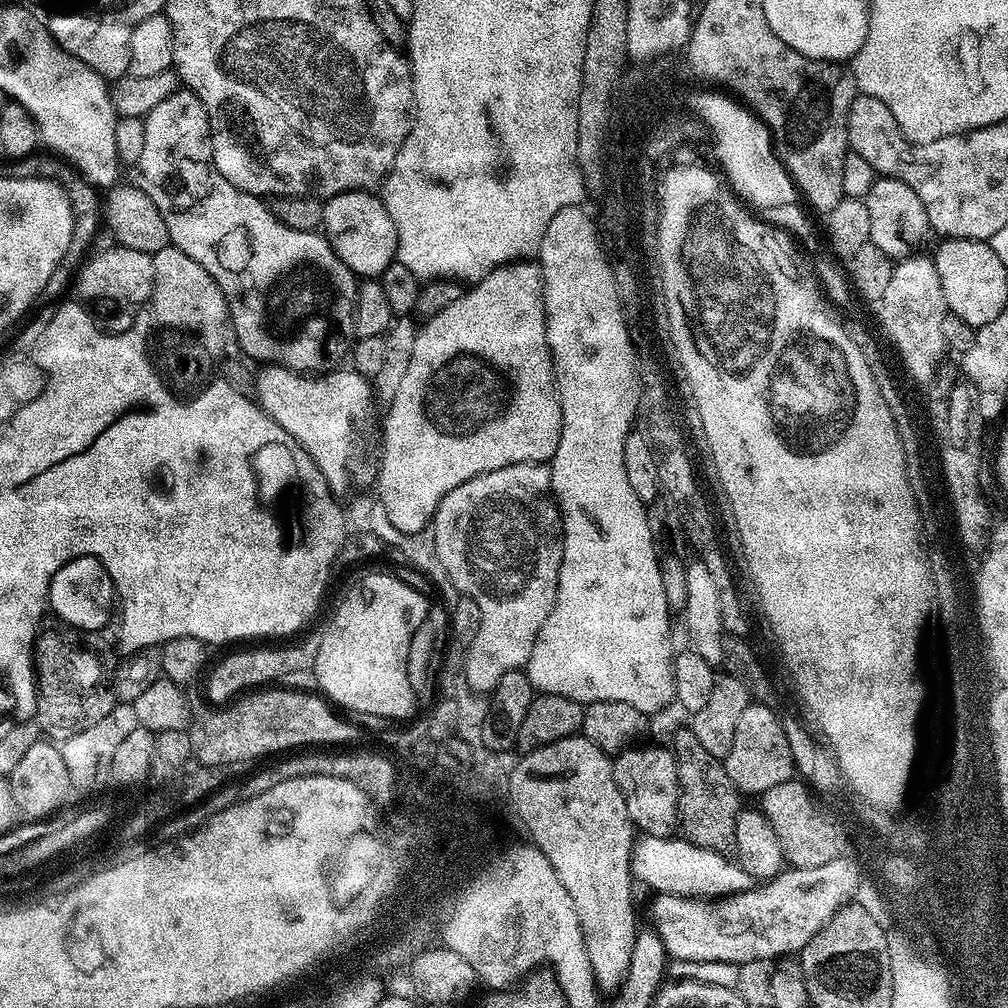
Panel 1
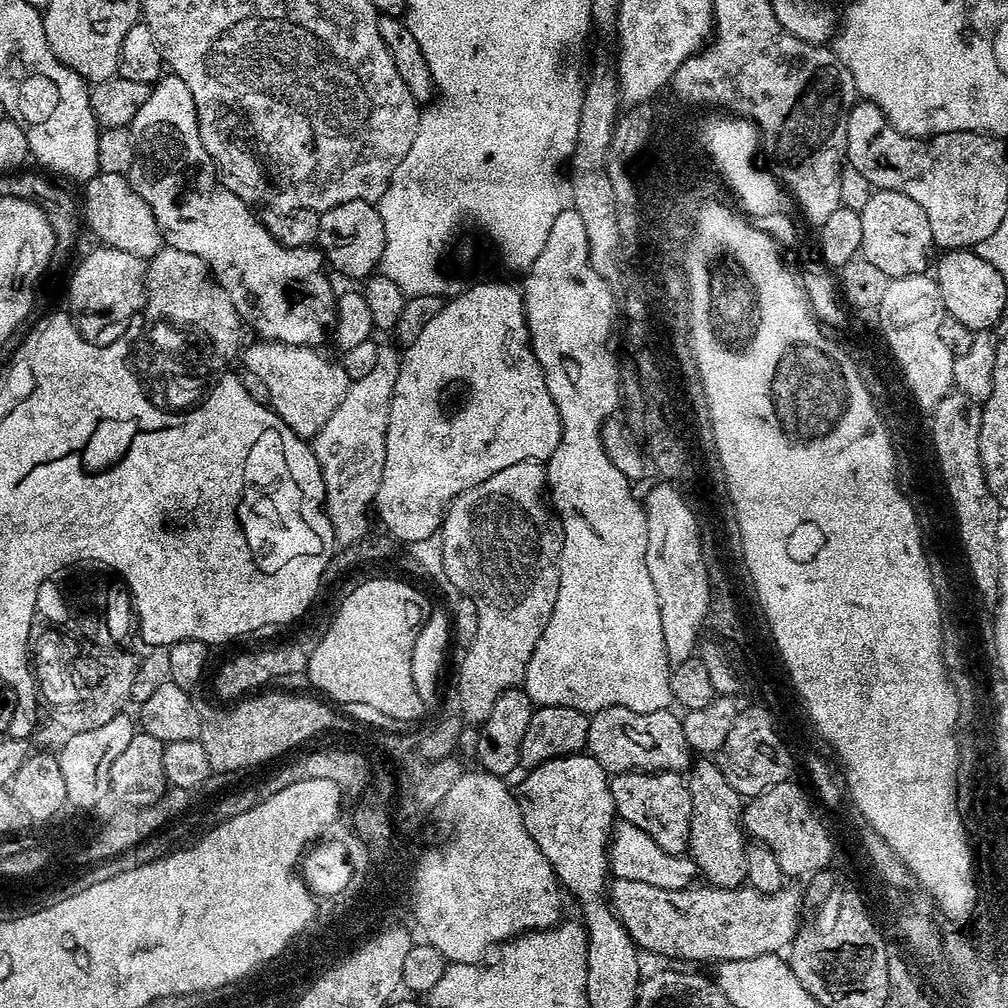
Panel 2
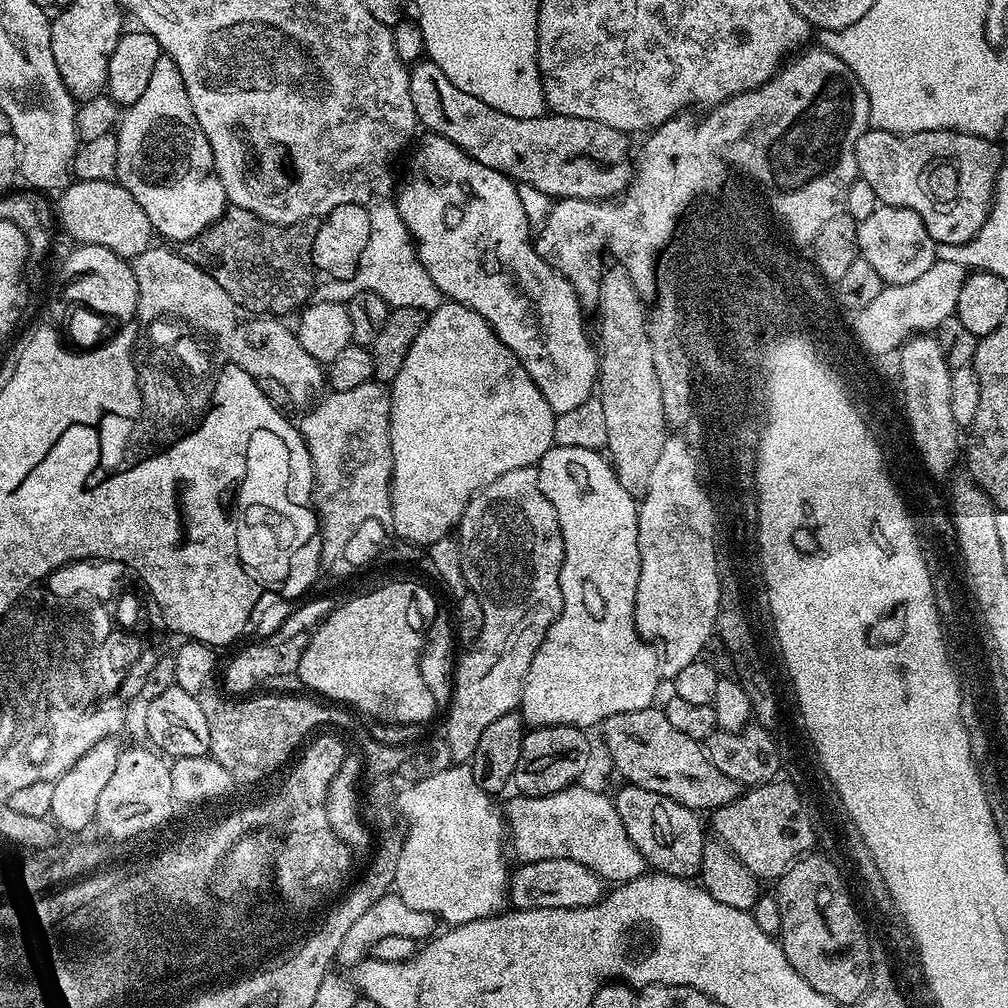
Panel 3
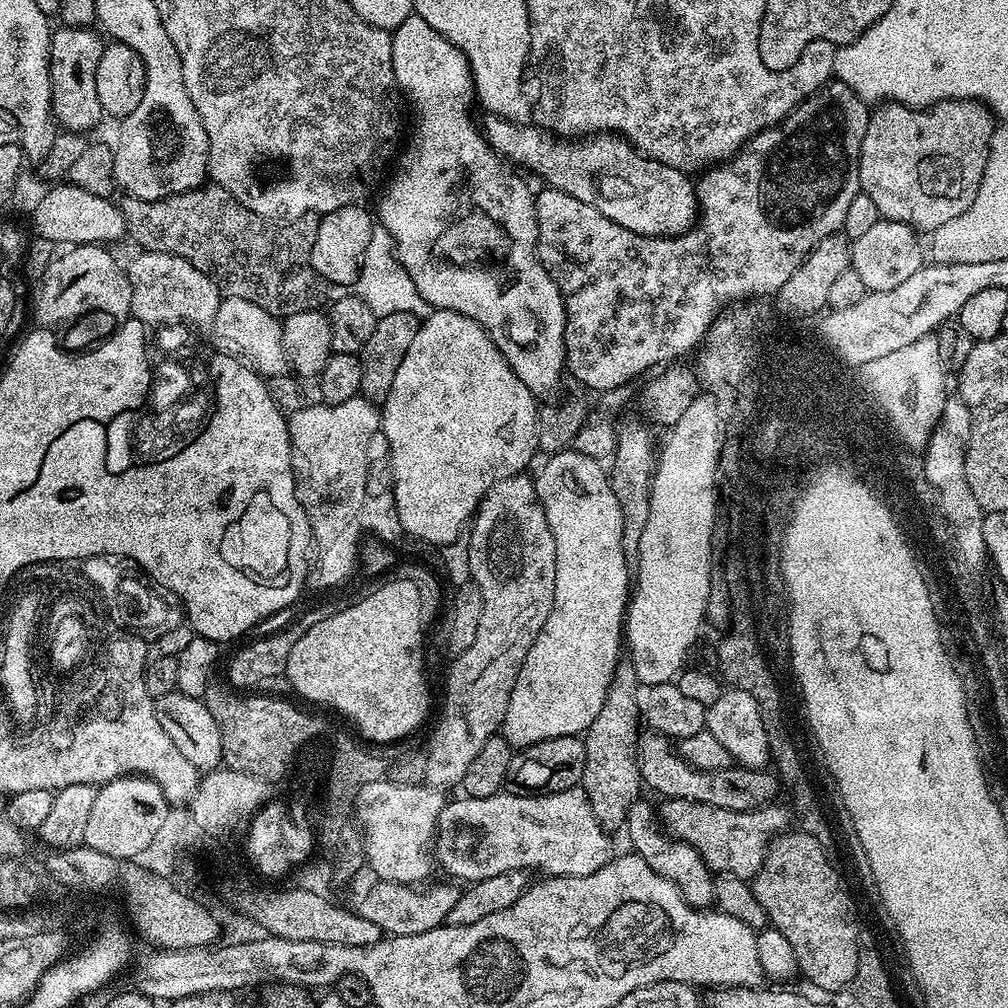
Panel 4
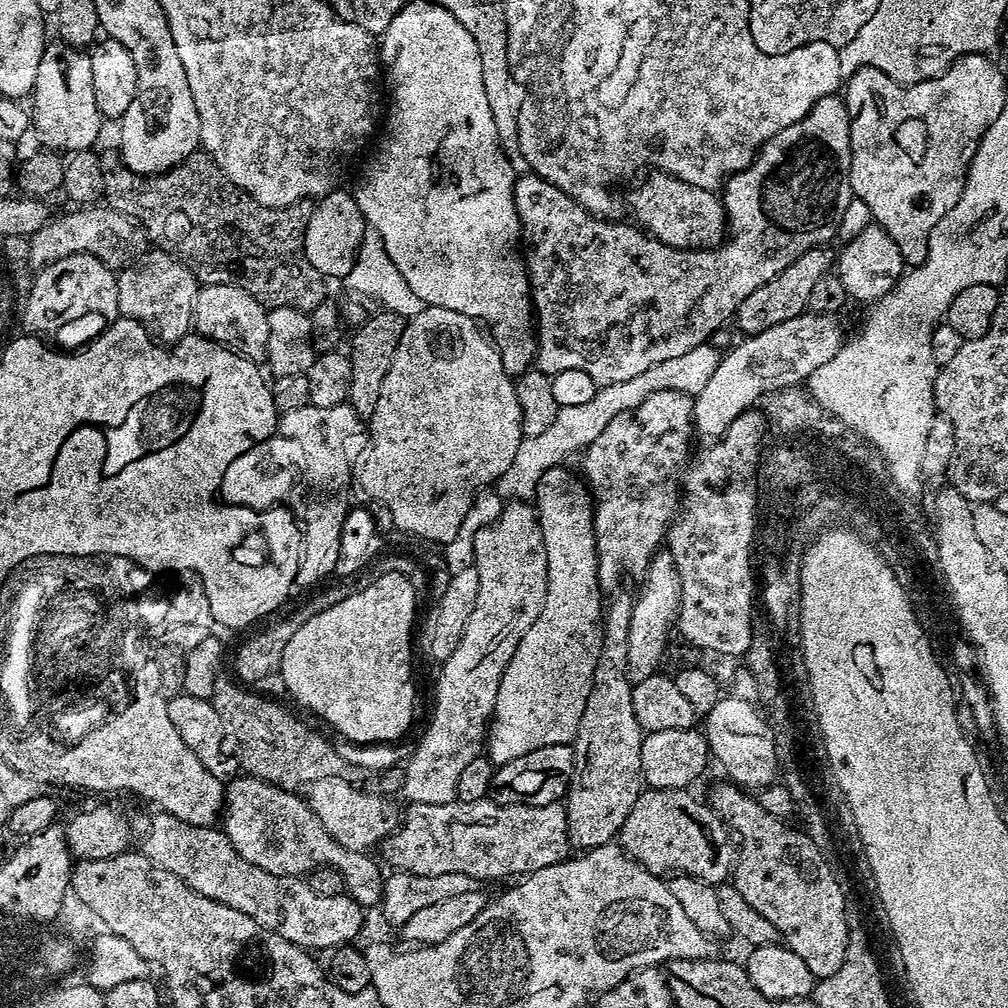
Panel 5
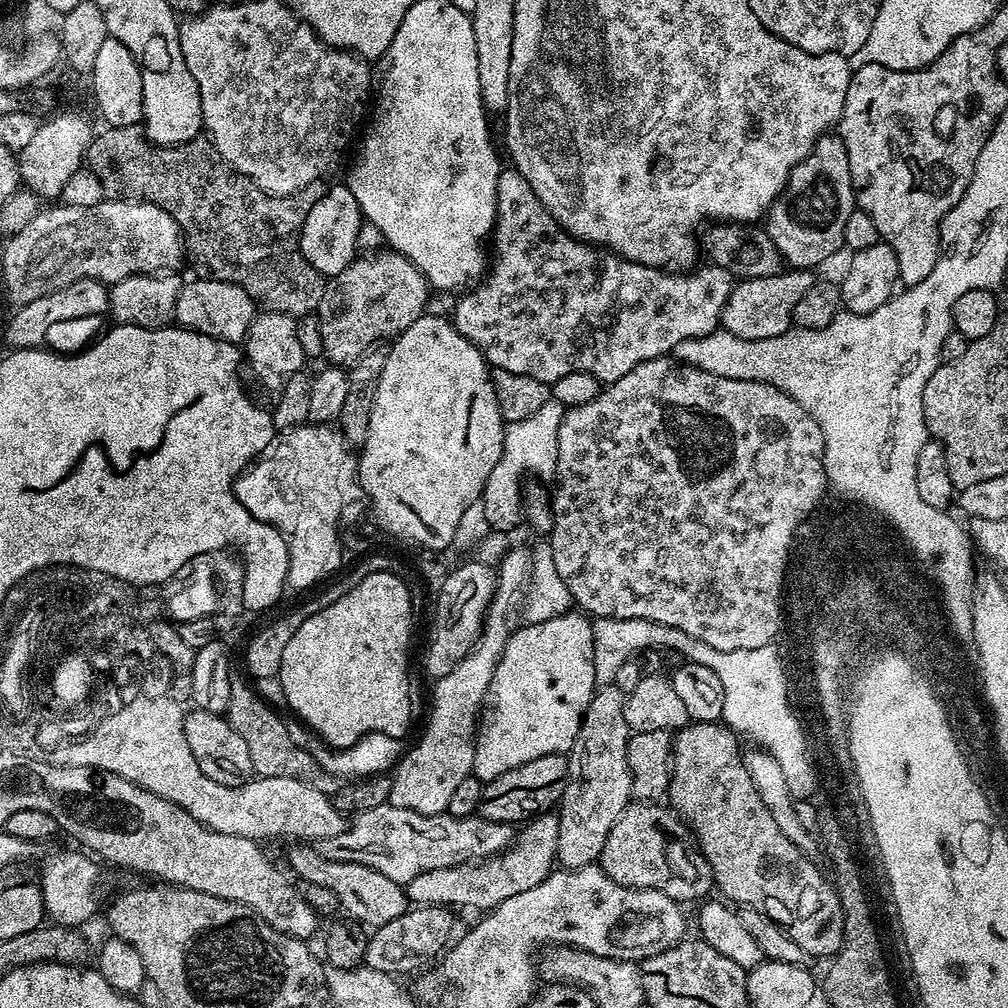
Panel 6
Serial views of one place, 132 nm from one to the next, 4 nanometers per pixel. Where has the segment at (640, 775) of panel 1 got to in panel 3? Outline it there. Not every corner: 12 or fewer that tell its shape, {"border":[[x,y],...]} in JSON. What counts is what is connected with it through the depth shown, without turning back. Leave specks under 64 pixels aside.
{"border":[[629,783],[618,818],[645,865],[679,880],[702,866],[693,809]]}

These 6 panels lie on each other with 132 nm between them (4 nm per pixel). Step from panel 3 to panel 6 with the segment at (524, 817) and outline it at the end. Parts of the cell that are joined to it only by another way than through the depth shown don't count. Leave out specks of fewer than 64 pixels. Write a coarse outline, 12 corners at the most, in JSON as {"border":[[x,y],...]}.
{"border":[[385,803],[323,841],[407,886],[498,856],[513,825]]}

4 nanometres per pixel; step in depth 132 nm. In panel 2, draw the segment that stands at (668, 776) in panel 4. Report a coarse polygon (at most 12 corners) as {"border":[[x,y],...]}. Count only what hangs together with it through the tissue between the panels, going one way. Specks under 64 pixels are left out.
{"border":[[611,704],[591,713],[587,751],[605,772],[693,763],[679,715]]}

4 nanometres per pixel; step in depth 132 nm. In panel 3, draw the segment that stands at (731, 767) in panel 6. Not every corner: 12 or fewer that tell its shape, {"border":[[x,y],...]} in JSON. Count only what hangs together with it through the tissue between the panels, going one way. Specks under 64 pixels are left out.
{"border":[[805,860],[775,881],[778,943],[837,1005],[869,979],[836,872]]}

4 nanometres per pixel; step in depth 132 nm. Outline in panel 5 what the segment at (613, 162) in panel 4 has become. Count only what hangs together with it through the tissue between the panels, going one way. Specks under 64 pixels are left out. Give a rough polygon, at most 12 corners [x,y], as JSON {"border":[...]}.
{"border":[[652,170],[632,196],[661,244],[707,250],[725,239],[713,189]]}

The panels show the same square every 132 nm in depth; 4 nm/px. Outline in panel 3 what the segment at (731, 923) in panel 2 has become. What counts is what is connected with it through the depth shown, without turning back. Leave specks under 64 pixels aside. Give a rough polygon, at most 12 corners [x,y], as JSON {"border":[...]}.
{"border":[[570,858],[530,860],[511,873],[513,909],[584,908],[605,895]]}

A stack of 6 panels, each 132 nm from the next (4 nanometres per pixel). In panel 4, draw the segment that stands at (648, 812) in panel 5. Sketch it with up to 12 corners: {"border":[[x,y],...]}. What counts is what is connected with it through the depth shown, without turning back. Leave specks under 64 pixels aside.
{"border":[[677,796],[659,805],[669,836],[713,873],[751,881],[794,820],[780,802],[753,812]]}

